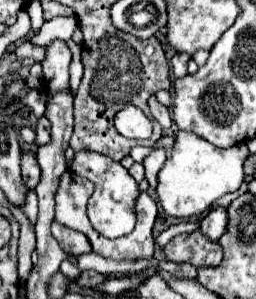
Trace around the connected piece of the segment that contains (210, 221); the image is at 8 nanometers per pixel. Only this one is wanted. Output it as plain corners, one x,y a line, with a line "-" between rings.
218,207
218,209
212,209
204,217
204,221
200,225
200,231
204,235
208,235
212,241
218,241
220,235
224,235
226,227
228,227
228,211
224,207

